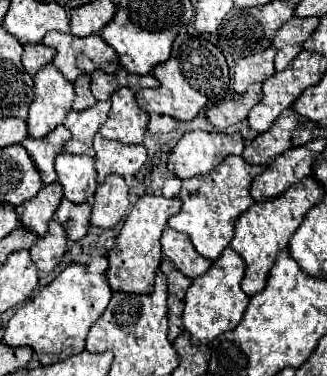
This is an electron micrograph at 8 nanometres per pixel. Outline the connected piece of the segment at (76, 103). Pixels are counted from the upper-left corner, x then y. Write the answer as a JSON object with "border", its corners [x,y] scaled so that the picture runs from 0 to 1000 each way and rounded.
{"border":[[[260,250],[260,255],[229,255],[229,266],[223,266],[223,293],[266,293],[266,287],[278,287],[284,277],[291,277],[297,266],[291,266],[291,255],[284,250]]]}

